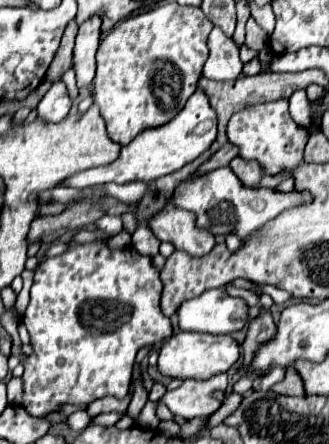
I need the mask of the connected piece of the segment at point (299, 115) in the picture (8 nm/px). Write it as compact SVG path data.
M297 90L289 98L289 112L299 126L308 127L312 123L309 100L305 90Z

